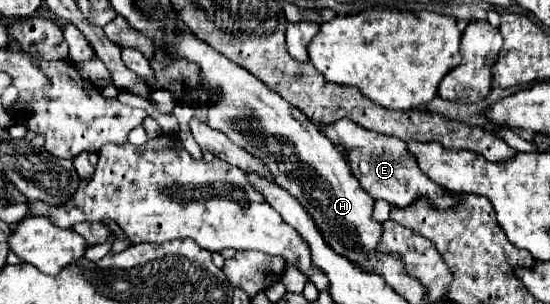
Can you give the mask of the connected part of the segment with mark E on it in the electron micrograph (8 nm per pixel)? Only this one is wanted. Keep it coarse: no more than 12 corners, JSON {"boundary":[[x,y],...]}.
{"boundary":[[352,120],[320,124],[374,198],[436,208],[454,198],[416,166],[406,142]]}

